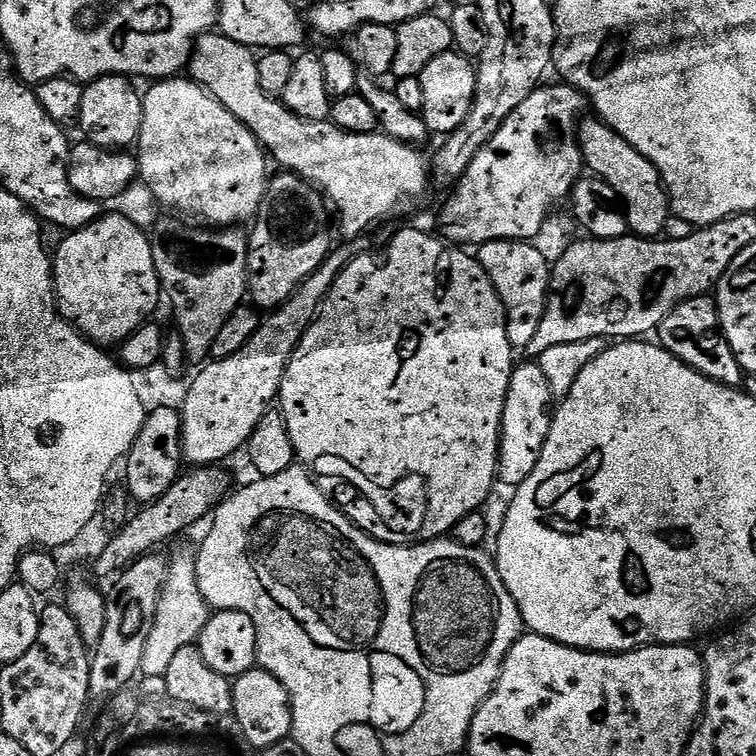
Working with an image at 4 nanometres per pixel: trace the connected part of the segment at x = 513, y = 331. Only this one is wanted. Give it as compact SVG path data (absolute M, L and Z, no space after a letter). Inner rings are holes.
M491 240L479 245L478 259L482 270L494 282L494 290L498 290L498 298L502 298L502 306L506 314L506 334L510 338L513 349L526 350L530 346L530 341L534 339L534 334L542 323L542 314L546 310L548 301L548 284L552 280L552 269L550 260L547 260L542 253L536 249L535 243L527 240Z

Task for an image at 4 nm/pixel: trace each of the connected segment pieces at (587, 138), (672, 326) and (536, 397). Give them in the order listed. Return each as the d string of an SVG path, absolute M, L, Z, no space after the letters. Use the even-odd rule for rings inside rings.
M584 118L579 121L578 135L580 153L584 159L584 167L591 175L605 180L614 190L624 209L624 217L628 223L628 231L634 236L656 238L663 233L670 215L668 192L664 189L664 180L658 170L622 134L618 134L609 124L599 118Z
M711 295L690 298L677 304L676 308L660 323L658 343L670 354L674 354L686 366L701 372L719 384L731 388L740 388L744 383L745 373L736 360L734 350L724 335L718 335L720 315L716 309L716 301ZM717 336L717 340L712 340Z
M517 363L512 369L510 386L506 394L506 406L502 414L500 427L500 466L498 480L501 485L518 486L534 474L534 466L538 466L538 458L542 458L542 446L546 446L546 438L550 434L554 415L554 397L550 390L550 382L546 382L546 374L542 374L539 363Z

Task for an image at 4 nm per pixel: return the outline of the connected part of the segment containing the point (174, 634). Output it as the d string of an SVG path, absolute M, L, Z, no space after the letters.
M190 551L176 552L166 564L164 585L157 600L158 608L154 614L154 626L150 626L149 637L146 638L145 650L142 653L140 672L144 676L164 676L170 662L178 650L196 644L210 615L208 603L202 598L202 590L198 590L196 577L196 557Z

